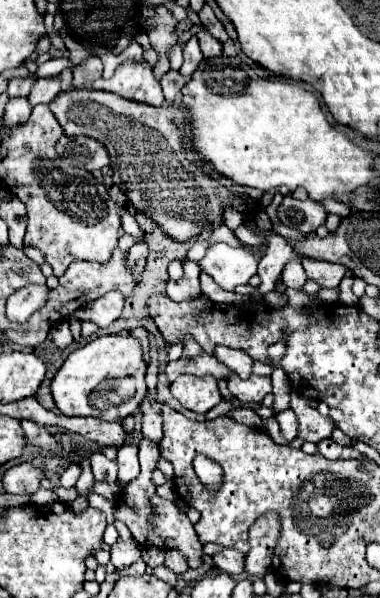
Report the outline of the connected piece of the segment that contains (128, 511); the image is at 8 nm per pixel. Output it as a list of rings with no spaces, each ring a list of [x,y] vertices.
[[[144,438],[140,442],[140,468],[142,470],[140,470],[138,478],[132,480],[132,484],[126,484],[126,490],[118,500],[116,518],[122,520],[130,528],[130,532],[138,544],[142,544],[142,546],[150,544],[150,546],[158,546],[158,548],[178,548],[188,558],[190,568],[196,568],[198,562],[202,560],[202,544],[194,532],[192,522],[188,520],[186,514],[178,512],[176,502],[160,498],[152,484],[152,470],[156,468],[158,458],[160,458],[158,446]]]

